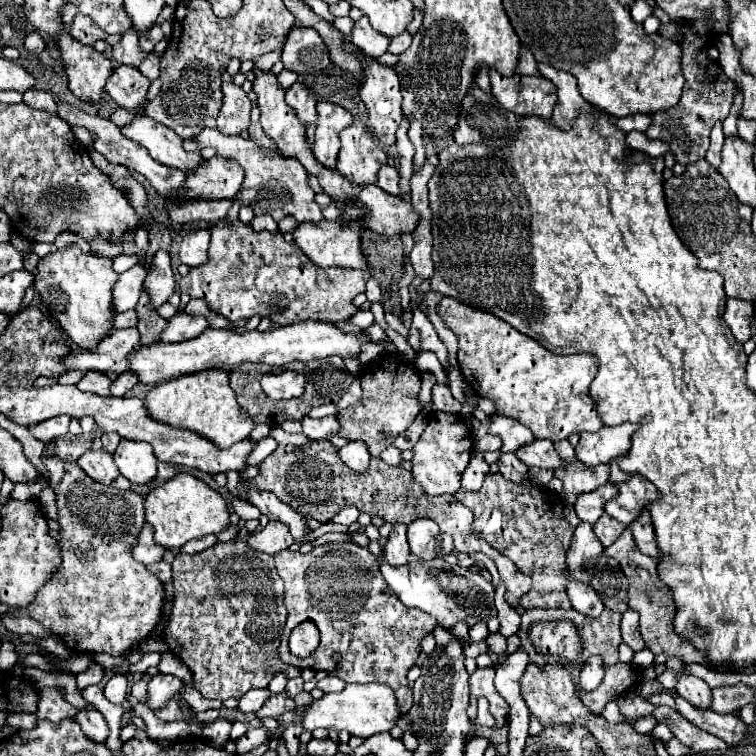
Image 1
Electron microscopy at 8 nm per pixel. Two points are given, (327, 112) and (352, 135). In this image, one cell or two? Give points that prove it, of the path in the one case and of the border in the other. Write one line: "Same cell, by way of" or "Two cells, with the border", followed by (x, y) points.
Two cells, with the border (336, 168), (338, 162), (338, 155), (341, 147), (339, 134), (348, 125), (351, 125), (351, 122), (353, 122), (353, 120)

